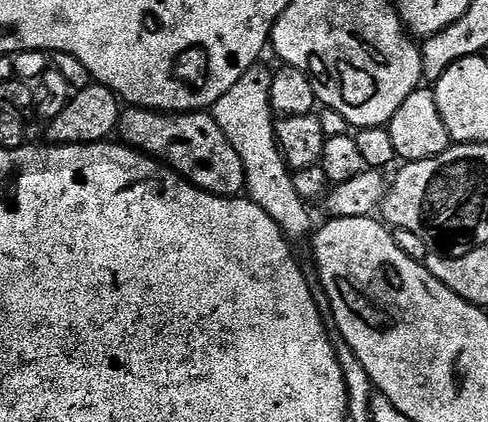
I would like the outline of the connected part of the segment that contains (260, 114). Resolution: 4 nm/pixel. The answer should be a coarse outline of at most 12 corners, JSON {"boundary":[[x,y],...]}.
{"boundary":[[256,63],[213,116],[246,196],[296,239],[313,224],[275,138],[272,70]]}

